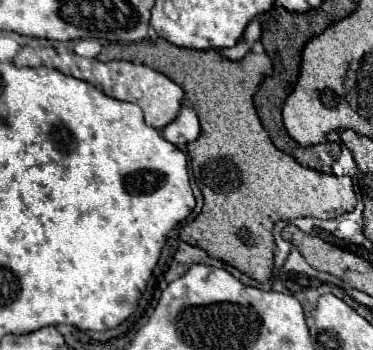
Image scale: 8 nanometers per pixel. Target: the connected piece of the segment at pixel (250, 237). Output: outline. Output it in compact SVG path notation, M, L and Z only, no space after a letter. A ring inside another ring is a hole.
M159 38L157 42L131 42L131 44L107 44L101 54L97 56L101 62L111 60L129 60L129 62L143 62L145 66L151 66L153 70L159 70L161 74L167 74L173 82L179 82L185 92L185 100L193 106L193 110L199 114L201 122L201 136L187 146L189 156L193 160L193 174L197 178L197 184L203 192L205 206L201 214L185 224L179 232L179 238L187 244L199 246L209 252L209 256L223 258L231 266L239 268L241 272L253 276L259 282L267 282L273 270L273 226L275 218L299 218L313 216L313 218L337 218L341 214L347 214L355 208L357 198L353 192L353 184L349 176L335 176L335 174L323 174L311 168L301 166L295 158L289 154L277 150L267 134L267 130L261 126L261 120L257 116L257 110L253 106L253 96L263 82L265 76L273 74L273 64L269 56L249 52L243 60L227 60L217 50L189 50L171 46L167 40Z

